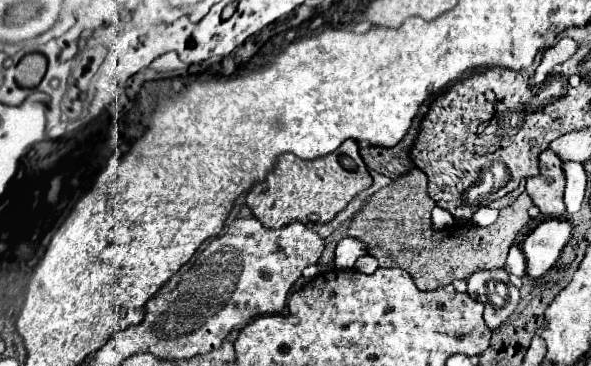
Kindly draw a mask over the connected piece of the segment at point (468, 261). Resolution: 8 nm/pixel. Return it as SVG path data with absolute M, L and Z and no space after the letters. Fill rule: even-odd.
M411 168L409 172L393 180L389 186L381 188L379 192L375 192L365 200L363 208L353 214L353 220L347 228L347 236L363 240L369 246L369 254L377 258L381 268L403 268L405 272L411 274L419 290L437 290L441 286L451 284L457 278L469 278L477 270L503 268L515 236L529 222L527 210L531 204L533 204L531 198L523 192L511 206L499 210L499 218L491 226L481 228L475 224L467 224L467 226L453 226L445 230L431 230L431 208L435 204L427 196L427 176L419 168Z

